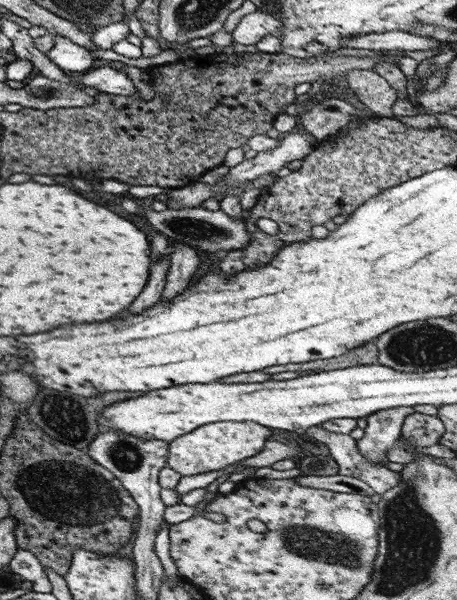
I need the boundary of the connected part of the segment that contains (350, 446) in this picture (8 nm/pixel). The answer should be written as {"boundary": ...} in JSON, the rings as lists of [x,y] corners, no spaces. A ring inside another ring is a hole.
{"boundary":[[[318,425],[306,429],[305,435],[314,442],[315,444],[322,443],[324,446],[328,447],[330,455],[338,465],[337,474],[340,476],[349,476],[356,478],[364,483],[366,483],[373,492],[381,495],[386,492],[392,486],[398,484],[398,481],[402,481],[400,474],[389,470],[384,467],[384,465],[378,465],[378,463],[372,464],[372,461],[367,460],[360,452],[357,451],[356,437],[357,434],[340,434],[334,432],[328,432]]]}

